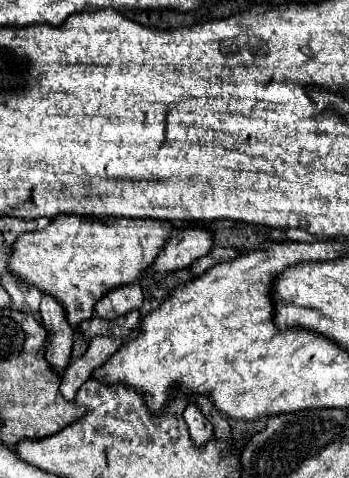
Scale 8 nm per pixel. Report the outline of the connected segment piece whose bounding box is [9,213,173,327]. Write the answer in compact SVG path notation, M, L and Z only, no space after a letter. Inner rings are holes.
M61 213L45 229L25 233L9 257L9 269L35 285L41 293L57 297L65 305L71 327L93 315L95 303L113 287L135 283L143 277L171 237L173 225L159 219L133 221L125 217L95 219L75 213Z

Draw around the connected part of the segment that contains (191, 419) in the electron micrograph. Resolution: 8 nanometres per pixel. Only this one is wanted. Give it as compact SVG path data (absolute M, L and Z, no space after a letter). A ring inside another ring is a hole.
M195 403L187 405L187 409L183 411L183 417L189 425L189 433L191 433L191 439L195 441L195 445L203 445L205 441L209 441L213 437L211 421L201 413L201 409Z

